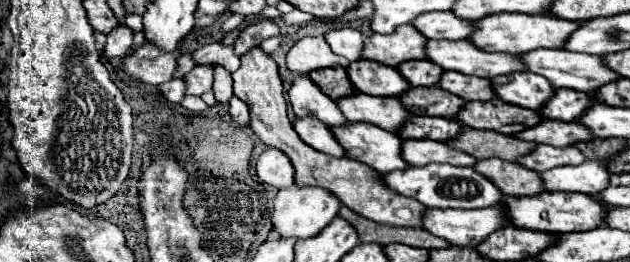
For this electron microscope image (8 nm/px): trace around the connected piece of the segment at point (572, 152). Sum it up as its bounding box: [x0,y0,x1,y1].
[517,146,583,172]

